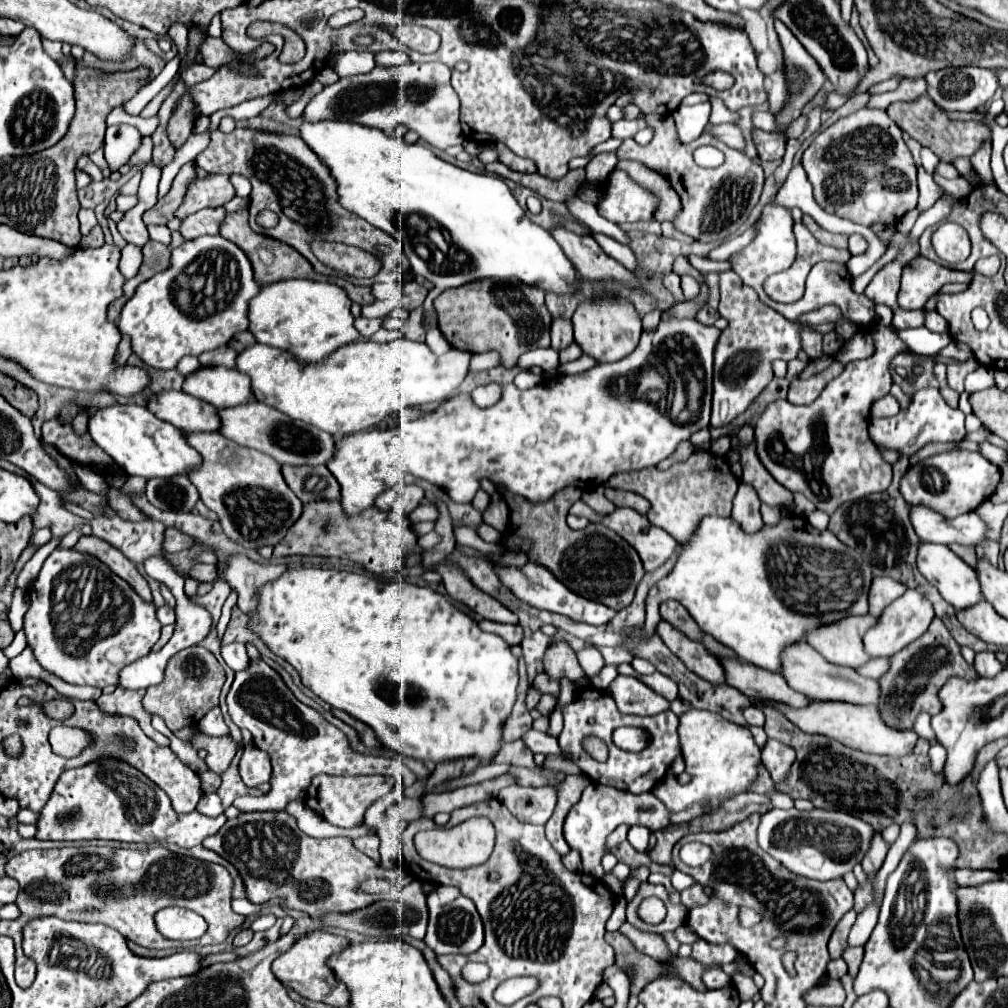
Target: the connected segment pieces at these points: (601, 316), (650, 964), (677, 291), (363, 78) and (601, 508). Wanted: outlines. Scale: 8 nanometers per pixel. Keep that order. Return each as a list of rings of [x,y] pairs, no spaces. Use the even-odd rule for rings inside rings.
[[[610,293],[582,301],[576,313],[572,315],[572,325],[574,325],[574,341],[584,349],[586,355],[592,355],[600,363],[618,361],[628,353],[632,353],[642,333],[642,321],[632,303],[620,295]]]
[[[620,931],[606,933],[604,939],[614,949],[614,955],[616,955],[614,963],[632,979],[632,987],[630,987],[632,995],[638,995],[644,985],[648,985],[652,979],[656,979],[658,975],[664,973],[664,967],[660,963],[634,951],[632,943]]]
[[[668,273],[666,277],[664,277],[664,285],[666,285],[666,289],[668,291],[672,291],[672,295],[674,295],[674,299],[676,301],[682,301],[682,289],[680,289],[680,277],[678,275],[674,275],[674,273]]]
[[[406,63],[400,67],[374,67],[370,73],[354,75],[346,79],[338,79],[334,85],[328,85],[318,93],[308,107],[304,109],[304,121],[322,121],[322,119],[338,119],[338,121],[354,121],[368,127],[378,127],[382,131],[392,133],[398,125],[408,125],[408,129],[420,133],[420,139],[436,149],[448,149],[452,145],[462,145],[462,129],[458,121],[458,95],[450,87],[450,67],[444,63]]]
[[[596,489],[596,491],[584,491],[582,493],[582,501],[586,505],[590,505],[594,511],[598,513],[612,513],[614,511],[614,505],[604,497],[602,489]]]

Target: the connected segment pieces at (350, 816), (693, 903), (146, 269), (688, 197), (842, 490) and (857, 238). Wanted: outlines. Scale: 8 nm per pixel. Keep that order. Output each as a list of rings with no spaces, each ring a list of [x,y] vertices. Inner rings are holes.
[[[316,775],[306,793],[306,805],[322,815],[328,823],[336,827],[356,827],[364,823],[366,809],[380,797],[384,797],[394,787],[392,777],[364,775],[364,777],[334,777],[334,775]]]
[[[692,885],[690,889],[686,889],[686,897],[682,897],[682,903],[692,909],[692,907],[698,907],[698,905],[706,905],[708,903],[708,895],[704,895],[704,889],[702,885]]]
[[[146,243],[142,247],[142,265],[140,265],[140,271],[136,277],[128,279],[126,285],[124,285],[124,297],[130,299],[136,291],[136,287],[144,281],[148,281],[150,277],[154,277],[156,273],[164,271],[170,263],[170,247],[164,245],[164,243]]]
[[[650,113],[650,115],[644,115],[644,119],[654,131],[654,139],[646,147],[640,147],[634,139],[626,139],[622,147],[616,151],[616,157],[620,161],[622,159],[640,161],[642,165],[648,165],[648,169],[660,173],[662,177],[670,181],[670,185],[674,187],[674,191],[680,195],[680,201],[682,201],[680,213],[676,213],[676,219],[674,219],[676,231],[704,243],[722,241],[730,237],[732,233],[736,233],[760,199],[760,193],[764,187],[762,167],[754,163],[752,159],[748,159],[742,151],[736,151],[724,143],[718,143],[710,133],[700,135],[692,143],[682,143],[676,137],[676,125],[672,121],[672,115],[662,117],[662,115]],[[700,145],[714,145],[716,149],[720,149],[726,155],[724,163],[714,169],[704,169],[696,165],[692,159],[692,153]]]
[[[878,325],[872,331],[872,337],[876,353],[868,359],[848,363],[814,403],[798,407],[782,399],[774,401],[764,409],[754,427],[758,457],[770,475],[786,489],[804,493],[816,509],[822,509],[828,515],[846,501],[888,489],[892,481],[890,463],[882,459],[868,435],[868,421],[870,405],[890,393],[890,359],[908,347],[884,325]]]
[[[850,235],[850,247],[848,249],[852,255],[862,255],[862,253],[866,253],[868,243],[862,235]]]

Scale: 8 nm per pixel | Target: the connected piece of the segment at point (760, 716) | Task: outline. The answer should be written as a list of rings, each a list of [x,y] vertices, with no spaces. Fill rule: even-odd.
[[[748,707],[746,711],[744,711],[744,717],[746,717],[746,721],[750,723],[750,725],[764,725],[764,713],[762,713],[762,709],[758,709],[758,707]]]

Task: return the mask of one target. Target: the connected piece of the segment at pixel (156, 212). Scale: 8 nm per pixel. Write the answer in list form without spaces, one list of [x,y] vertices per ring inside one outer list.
[[[194,161],[186,163],[180,173],[176,175],[168,195],[164,195],[152,209],[148,209],[148,213],[144,213],[144,223],[155,225],[166,225],[170,219],[174,219],[174,211],[178,209],[178,205],[182,203],[184,191],[188,181],[192,181],[196,177],[194,173]]]

